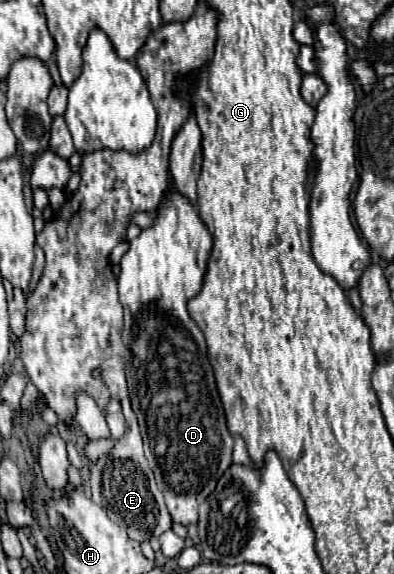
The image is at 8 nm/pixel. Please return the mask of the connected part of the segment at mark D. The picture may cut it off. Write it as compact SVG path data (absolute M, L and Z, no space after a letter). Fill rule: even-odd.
M169 187L167 199L159 205L153 225L141 229L139 237L129 241L129 249L121 259L119 275L119 301L127 317L123 343L127 345L125 371L131 405L137 413L141 435L145 439L145 455L153 467L159 489L163 489L167 509L173 521L179 521L181 525L197 523L197 507L201 505L201 501L205 501L205 497L209 497L209 493L213 493L219 477L225 473L225 469L229 469L233 451L233 437L225 425L223 407L215 389L213 369L207 359L205 337L187 313L189 299L193 299L201 291L211 243L211 235L205 229L205 223L201 221L195 205L183 193ZM141 337L145 337L143 349L131 351L131 341L141 341Z

